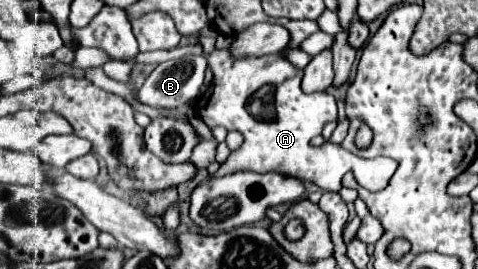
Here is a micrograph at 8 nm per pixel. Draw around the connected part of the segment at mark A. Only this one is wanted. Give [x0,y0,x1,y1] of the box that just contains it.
[131,43,397,191]

